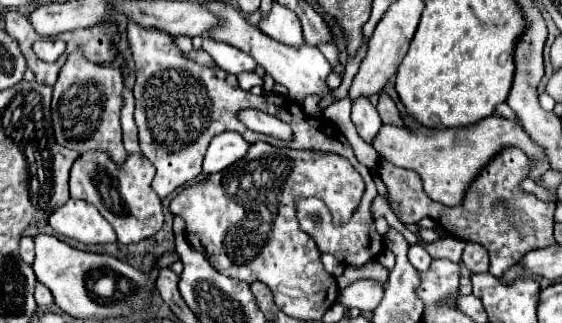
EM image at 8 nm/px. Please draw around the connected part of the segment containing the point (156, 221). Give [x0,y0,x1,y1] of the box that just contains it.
[71,151,163,243]

